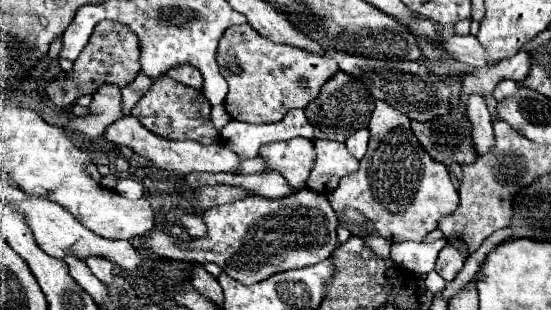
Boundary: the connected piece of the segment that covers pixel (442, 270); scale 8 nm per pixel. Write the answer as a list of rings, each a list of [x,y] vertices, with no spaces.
[[[447,244],[441,252],[439,252],[439,258],[437,258],[437,264],[435,264],[435,272],[445,280],[445,282],[451,282],[463,268],[465,264],[465,256],[461,256],[461,252],[453,246],[453,244]]]

